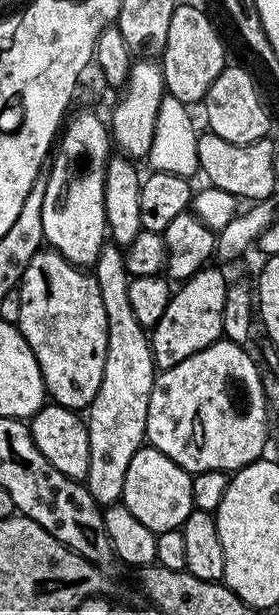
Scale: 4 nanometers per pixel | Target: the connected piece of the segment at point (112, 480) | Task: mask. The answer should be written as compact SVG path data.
M103 245L100 256L94 261L92 273L98 281L100 300L104 300L104 320L108 320L108 348L104 356L104 380L100 380L100 392L92 400L85 419L88 472L84 484L98 505L105 508L121 499L128 463L146 442L148 400L152 396L156 367L147 327L136 320L136 312L132 312L132 303L128 300L128 284L132 275L126 271L123 247Z

